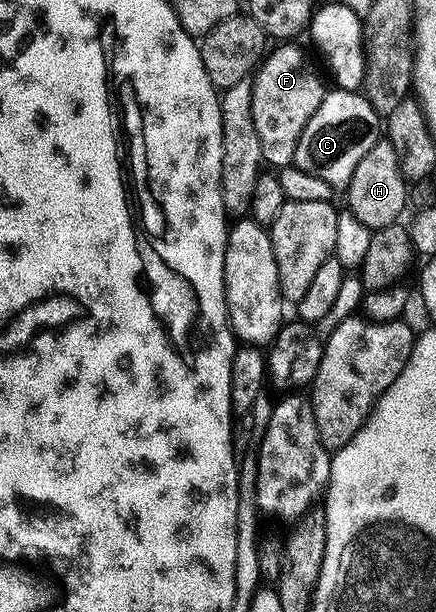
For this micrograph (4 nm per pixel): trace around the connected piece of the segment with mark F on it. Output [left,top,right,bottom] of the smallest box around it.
[252,43,328,170]

